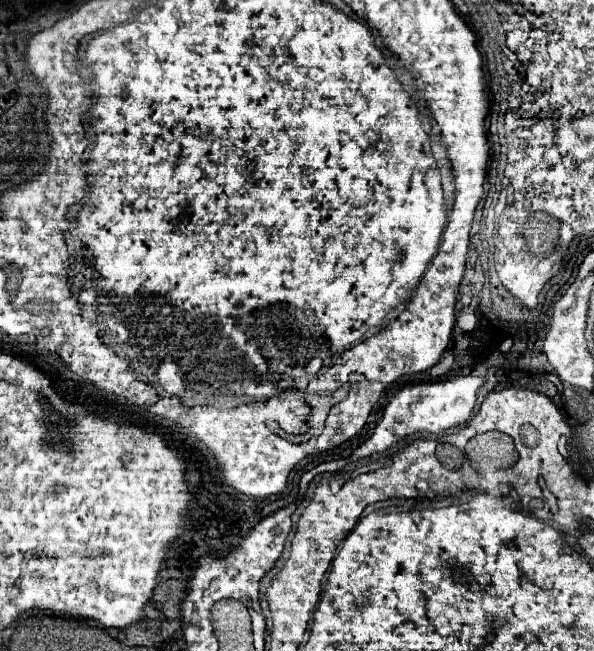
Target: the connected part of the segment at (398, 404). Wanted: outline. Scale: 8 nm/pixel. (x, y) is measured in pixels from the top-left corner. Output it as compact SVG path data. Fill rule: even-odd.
M455 376L445 382L429 382L429 384L415 384L405 386L399 390L393 400L387 404L381 420L377 423L373 435L357 448L351 455L351 462L381 453L411 434L439 434L447 428L465 424L475 408L477 388L483 384L481 378L475 376Z

